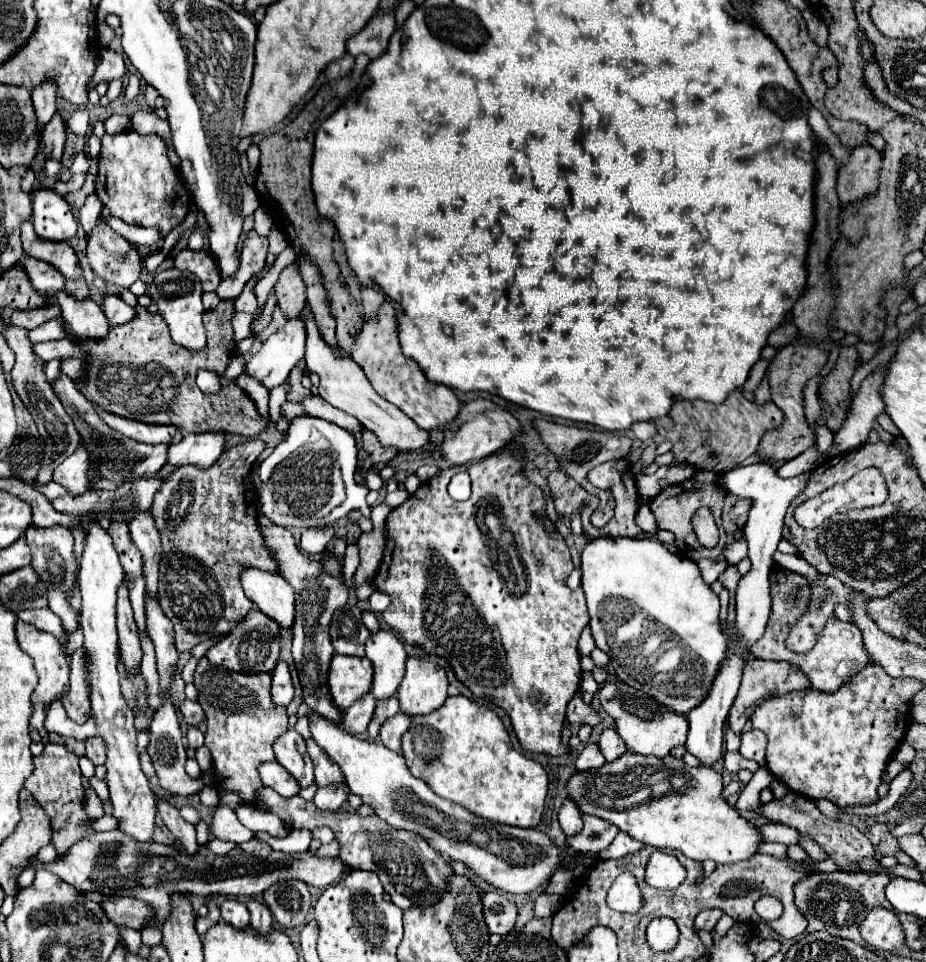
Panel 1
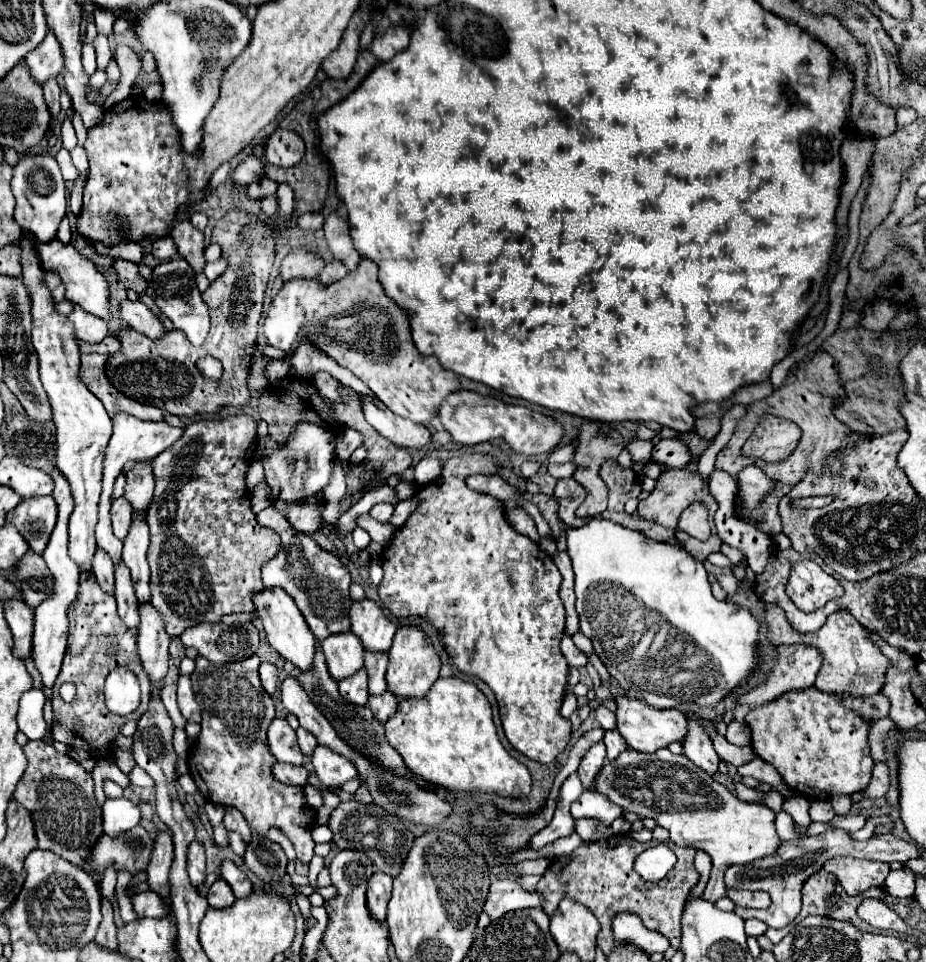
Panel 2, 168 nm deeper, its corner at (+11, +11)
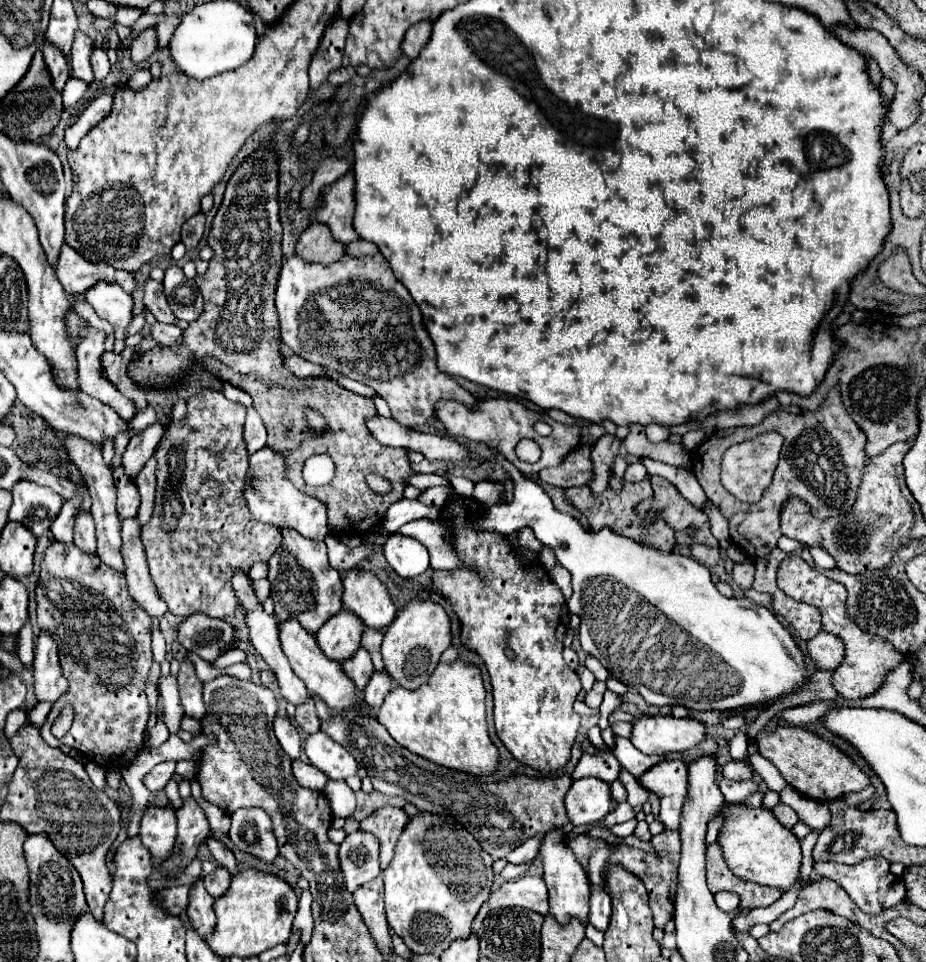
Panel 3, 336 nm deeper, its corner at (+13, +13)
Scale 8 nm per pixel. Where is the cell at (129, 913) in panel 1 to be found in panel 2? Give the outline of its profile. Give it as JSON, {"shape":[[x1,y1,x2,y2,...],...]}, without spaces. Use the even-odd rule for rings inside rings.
{"shape":[[152,890,134,894,132,906,134,906,134,912,136,912,140,918,144,918,144,916,162,918,162,916,168,916,168,914,170,914,170,908,168,908,166,902,162,900,162,896,156,894,156,892,152,892]]}

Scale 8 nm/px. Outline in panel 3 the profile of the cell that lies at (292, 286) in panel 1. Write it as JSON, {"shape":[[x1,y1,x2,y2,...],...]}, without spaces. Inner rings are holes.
{"shape":[[312,224,302,232,294,254,312,264,334,264,344,256,344,244,336,244,336,240,332,240,328,226]]}

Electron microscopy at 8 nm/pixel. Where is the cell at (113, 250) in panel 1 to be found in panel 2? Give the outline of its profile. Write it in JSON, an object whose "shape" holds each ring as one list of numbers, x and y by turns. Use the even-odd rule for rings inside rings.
{"shape":[[116,258,116,272,120,276,120,282,126,286,126,288,132,288,134,292,138,294,144,294,146,288,148,288,148,280,138,272,138,264,136,262,130,262,130,260,122,260,122,258]]}

